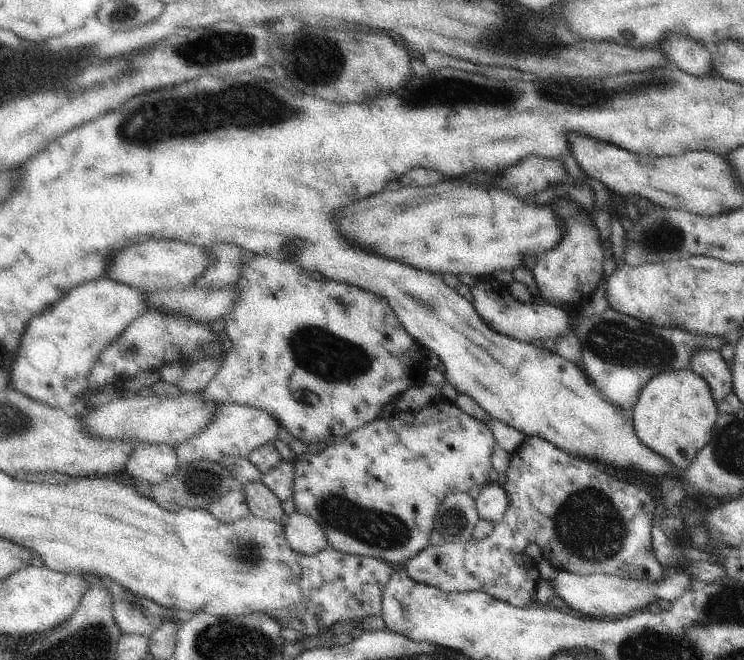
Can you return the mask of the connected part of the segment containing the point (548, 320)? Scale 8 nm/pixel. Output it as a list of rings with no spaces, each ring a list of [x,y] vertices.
[[[494,276],[489,278],[478,279],[476,284],[471,288],[474,296],[473,305],[475,306],[478,316],[484,324],[487,324],[494,332],[510,336],[514,340],[527,342],[550,340],[559,336],[571,334],[571,322],[568,321],[569,314],[561,307],[546,304],[540,305],[535,303],[522,303],[514,299],[509,291],[509,287],[498,281]]]

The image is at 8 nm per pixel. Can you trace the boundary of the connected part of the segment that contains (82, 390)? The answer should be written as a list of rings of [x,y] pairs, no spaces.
[[[105,274],[92,282],[84,282],[74,288],[64,300],[54,304],[50,312],[34,318],[22,336],[18,358],[12,368],[12,388],[20,394],[26,394],[32,400],[40,400],[52,408],[73,410],[76,398],[83,398],[88,391],[88,376],[100,360],[102,352],[118,338],[135,318],[146,312],[146,296],[150,293],[140,292],[134,286],[126,286],[110,280]]]

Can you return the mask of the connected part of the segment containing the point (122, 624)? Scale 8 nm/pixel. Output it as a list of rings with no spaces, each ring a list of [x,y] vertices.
[[[125,601],[112,602],[112,618],[118,628],[126,634],[142,634],[149,637],[157,626],[148,616],[144,616],[139,607]]]

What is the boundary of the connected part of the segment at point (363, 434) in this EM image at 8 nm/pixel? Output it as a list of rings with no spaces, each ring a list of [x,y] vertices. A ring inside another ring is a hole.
[[[440,397],[435,399],[434,404],[422,408],[420,412],[400,412],[396,416],[390,416],[388,420],[380,418],[370,422],[368,426],[348,434],[340,444],[336,446],[329,446],[325,449],[308,450],[301,455],[296,456],[294,462],[294,486],[293,486],[293,500],[295,502],[295,510],[300,514],[309,516],[318,523],[318,526],[324,530],[327,543],[330,548],[344,552],[344,554],[354,554],[354,556],[367,556],[370,558],[377,558],[384,560],[388,564],[393,564],[395,568],[403,568],[405,564],[414,558],[418,552],[422,552],[428,546],[430,534],[433,531],[433,520],[436,516],[438,506],[448,494],[452,492],[467,492],[472,486],[484,486],[489,482],[488,472],[491,468],[492,452],[494,452],[495,442],[494,434],[490,430],[490,426],[476,417],[471,417],[466,414],[458,405],[452,401]]]

